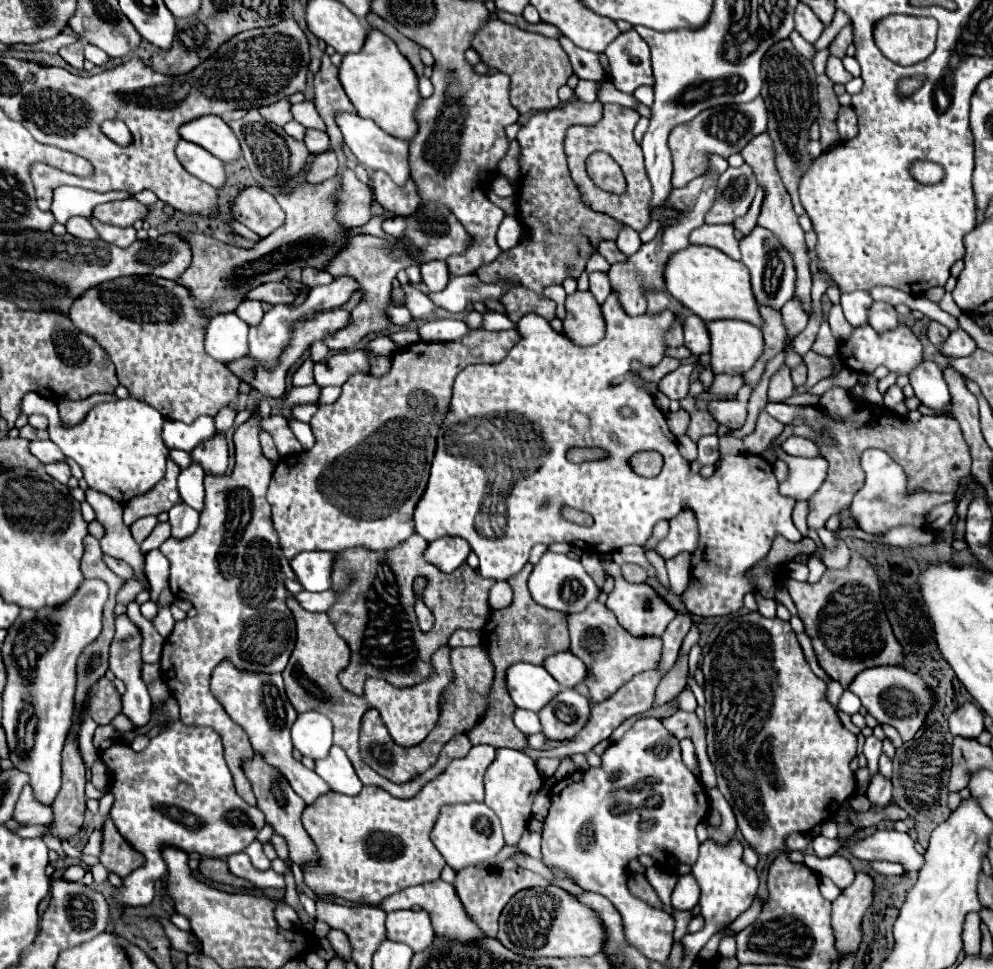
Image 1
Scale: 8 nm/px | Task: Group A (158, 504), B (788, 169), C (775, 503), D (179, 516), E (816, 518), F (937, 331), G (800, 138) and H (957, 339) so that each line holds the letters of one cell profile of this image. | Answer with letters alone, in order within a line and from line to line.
A
B G
C
D
E
F
H

